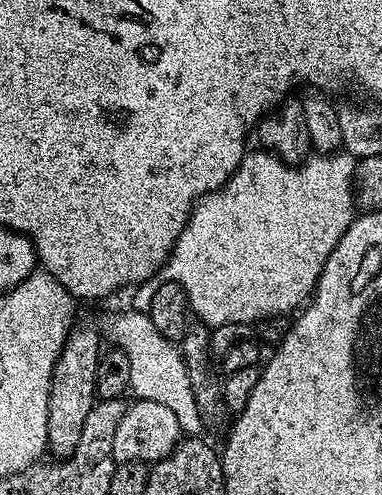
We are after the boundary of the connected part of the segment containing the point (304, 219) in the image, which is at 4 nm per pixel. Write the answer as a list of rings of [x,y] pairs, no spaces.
[[[345,151],[318,153],[307,157],[301,163],[287,163],[272,153],[257,152],[247,152],[239,163],[237,171],[215,193],[205,194],[195,204],[194,210],[190,212],[190,217],[186,221],[184,231],[180,231],[174,249],[170,252],[170,258],[164,266],[165,276],[179,282],[186,293],[189,312],[199,322],[209,327],[255,323],[254,321],[262,321],[265,317],[278,317],[281,313],[288,313],[294,308],[297,310],[313,294],[328,255],[332,255],[336,243],[340,243],[344,231],[348,231],[356,216],[356,161],[349,153]]]

